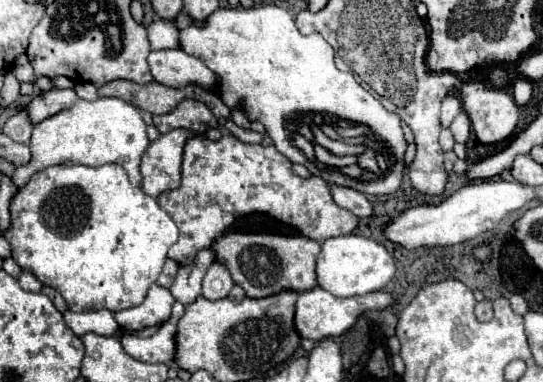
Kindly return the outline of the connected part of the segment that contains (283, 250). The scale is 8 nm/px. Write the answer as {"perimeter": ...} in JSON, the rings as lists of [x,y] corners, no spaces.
{"perimeter":[[[228,233],[214,241],[212,251],[216,261],[222,263],[232,279],[246,291],[248,297],[270,297],[284,289],[310,291],[316,287],[316,257],[320,243],[294,235],[270,235],[270,233]]]}

